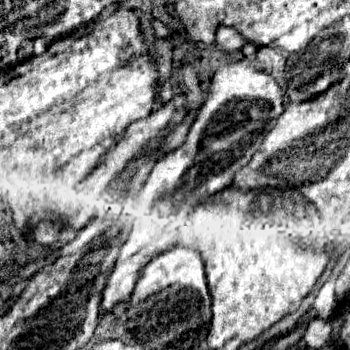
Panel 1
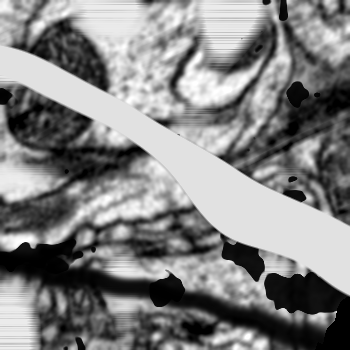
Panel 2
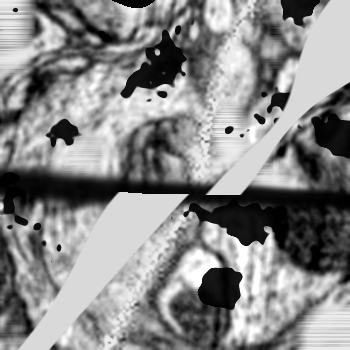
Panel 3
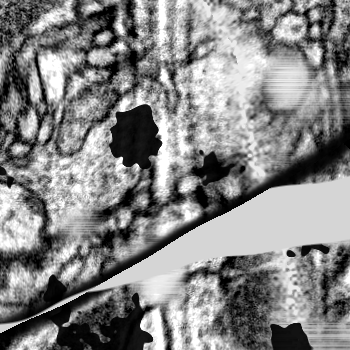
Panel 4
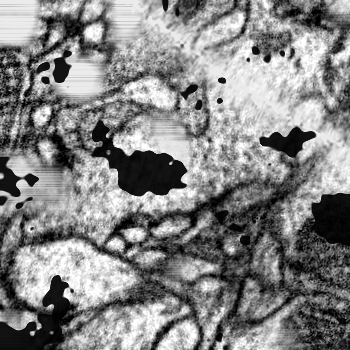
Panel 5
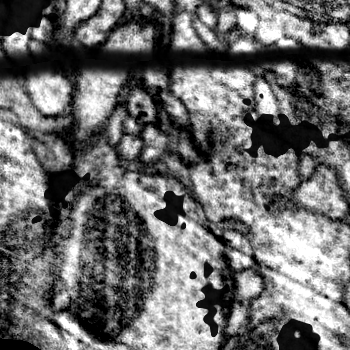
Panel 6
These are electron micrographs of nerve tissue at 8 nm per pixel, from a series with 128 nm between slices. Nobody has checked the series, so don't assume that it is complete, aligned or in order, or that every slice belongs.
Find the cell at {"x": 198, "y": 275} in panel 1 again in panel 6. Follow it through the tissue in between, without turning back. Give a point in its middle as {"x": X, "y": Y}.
{"x": 50, "y": 91}

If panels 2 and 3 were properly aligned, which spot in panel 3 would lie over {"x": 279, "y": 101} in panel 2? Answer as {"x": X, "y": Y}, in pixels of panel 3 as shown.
{"x": 103, "y": 301}

